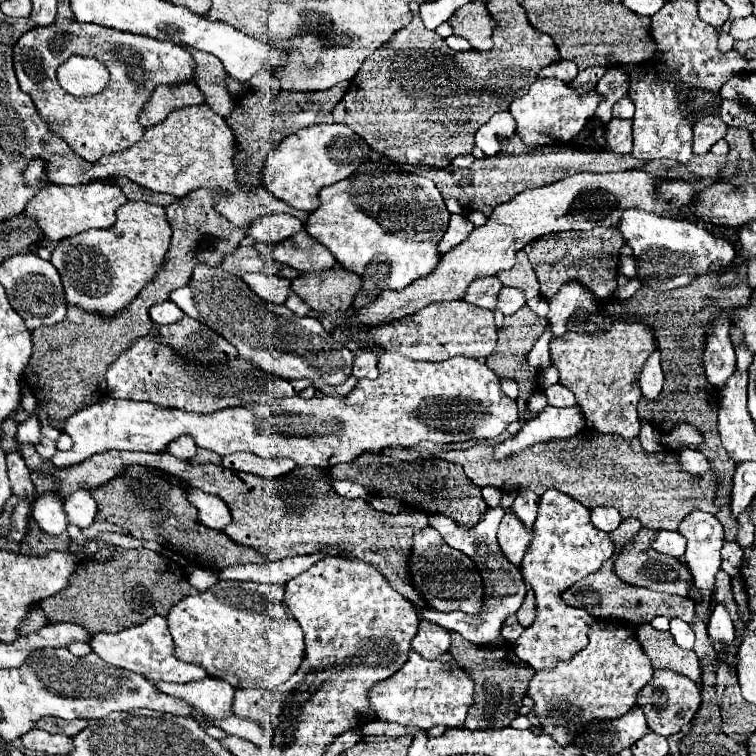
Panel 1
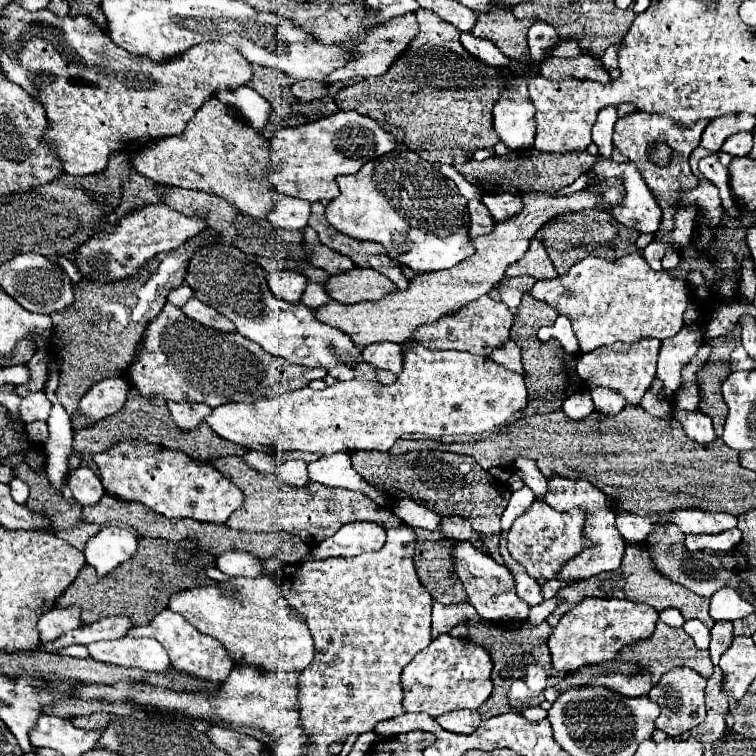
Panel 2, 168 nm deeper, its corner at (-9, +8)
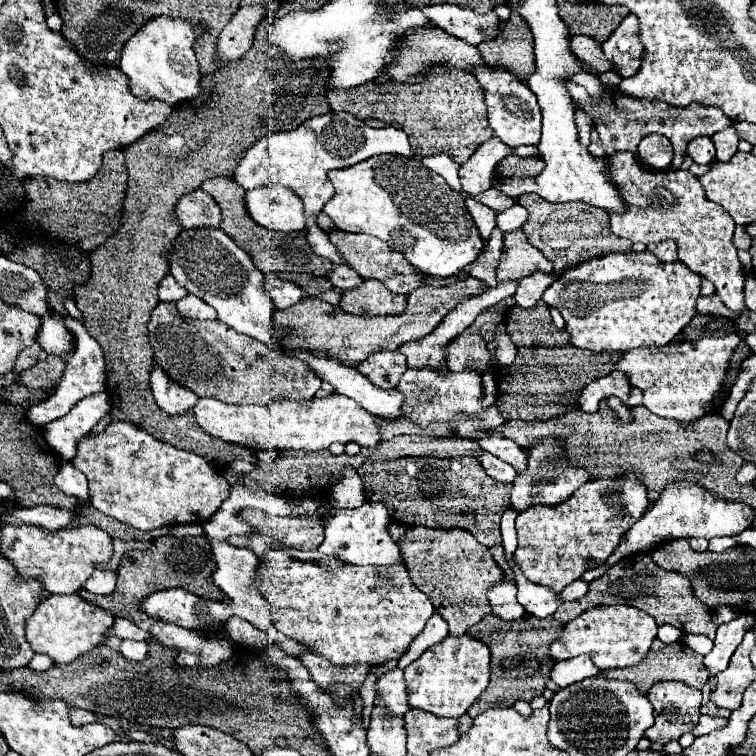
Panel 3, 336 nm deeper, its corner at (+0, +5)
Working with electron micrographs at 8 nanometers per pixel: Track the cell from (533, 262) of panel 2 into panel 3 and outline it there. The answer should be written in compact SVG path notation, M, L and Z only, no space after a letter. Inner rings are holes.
M522 230L506 232L504 248L506 248L506 256L498 264L498 282L520 280L534 272L552 272L554 270L552 262L526 240Z

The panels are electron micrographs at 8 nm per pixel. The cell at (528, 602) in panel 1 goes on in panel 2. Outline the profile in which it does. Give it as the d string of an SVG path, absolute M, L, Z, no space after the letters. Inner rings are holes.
M633 543L633 545L627 545L625 549L625 557L621 561L621 567L617 571L605 571L605 573L599 573L599 575L593 575L585 581L575 581L571 583L569 587L563 587L557 591L555 599L559 599L561 603L557 605L557 608L552 614L547 617L547 623L553 627L557 625L557 621L561 619L561 615L565 611L569 611L575 603L579 603L581 599L585 597L603 597L603 599L627 599L627 601L635 601L635 603L647 603L651 607L655 607L657 611L663 611L667 607L675 607L683 613L685 619L699 619L703 621L709 629L713 627L713 619L709 617L709 599L705 597L699 597L695 593L689 593L689 589L669 581L667 577L661 577L653 565L651 565L651 557L645 549L643 543Z

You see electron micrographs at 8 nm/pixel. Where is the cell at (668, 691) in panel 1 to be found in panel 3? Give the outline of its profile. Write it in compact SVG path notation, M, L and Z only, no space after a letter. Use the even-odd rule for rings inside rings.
M660 682L648 692L656 722L646 730L650 742L666 744L692 732L700 718L702 692L680 682Z

